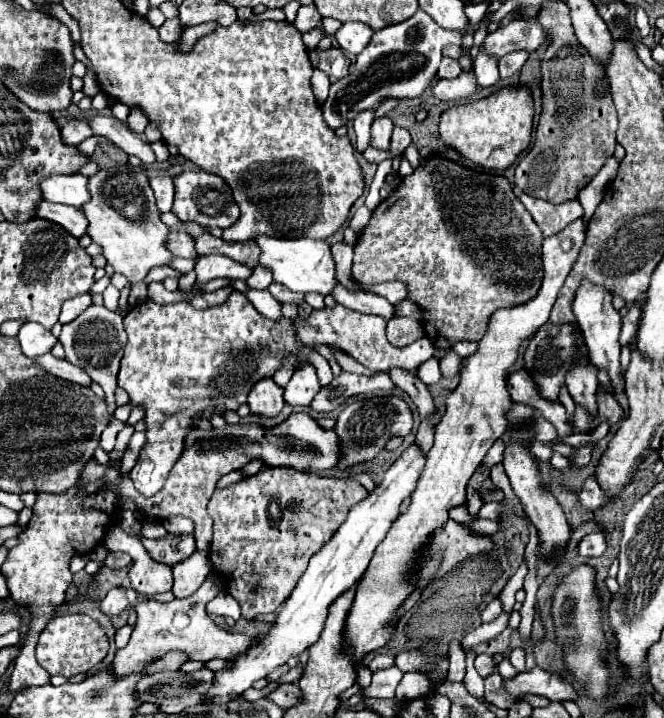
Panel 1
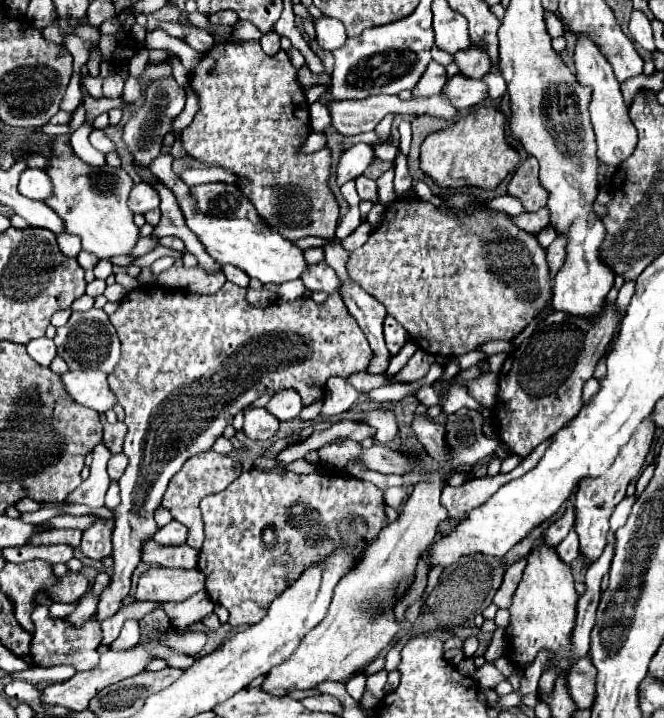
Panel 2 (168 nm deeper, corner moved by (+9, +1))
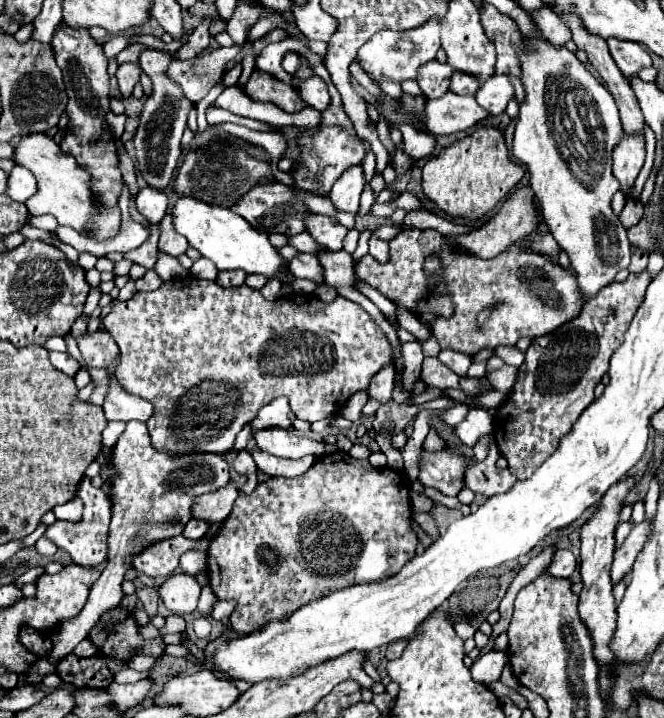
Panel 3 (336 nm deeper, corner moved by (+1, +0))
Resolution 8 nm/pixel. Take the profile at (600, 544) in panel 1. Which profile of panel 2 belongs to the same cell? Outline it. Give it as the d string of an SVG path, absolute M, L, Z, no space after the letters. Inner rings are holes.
M571 531L559 545L557 545L557 553L561 559L565 559L565 563L571 563L573 559L579 557L579 537L575 531Z

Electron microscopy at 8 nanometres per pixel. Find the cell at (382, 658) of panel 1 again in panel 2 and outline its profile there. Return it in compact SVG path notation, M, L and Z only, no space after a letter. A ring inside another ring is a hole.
M355 673L349 681L347 681L347 693L353 697L353 699L357 699L357 701L361 701L363 699L363 693L365 693L365 679L367 679L367 675L363 675L363 673Z

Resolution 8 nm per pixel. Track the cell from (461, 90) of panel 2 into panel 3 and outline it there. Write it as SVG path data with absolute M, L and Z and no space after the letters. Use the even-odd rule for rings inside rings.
M493 76L489 78L489 82L485 82L485 86L481 86L475 94L477 102L489 110L489 114L501 114L505 112L509 100L515 96L513 84L507 76Z

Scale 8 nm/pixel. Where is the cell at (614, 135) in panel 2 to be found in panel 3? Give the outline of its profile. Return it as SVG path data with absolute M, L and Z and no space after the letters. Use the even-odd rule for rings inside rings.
M623 134L617 150L613 152L613 176L621 184L621 192L625 196L631 194L635 180L645 162L645 140Z

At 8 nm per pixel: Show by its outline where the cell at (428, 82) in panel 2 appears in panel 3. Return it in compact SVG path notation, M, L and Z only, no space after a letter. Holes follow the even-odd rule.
M437 60L427 62L417 72L417 82L427 98L441 98L449 90L449 78L453 68L449 64L441 64Z

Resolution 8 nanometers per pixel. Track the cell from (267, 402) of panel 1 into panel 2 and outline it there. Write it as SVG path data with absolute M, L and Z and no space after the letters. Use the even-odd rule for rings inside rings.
M249 407L245 409L245 425L243 431L251 439L269 439L277 431L279 421L265 407Z

